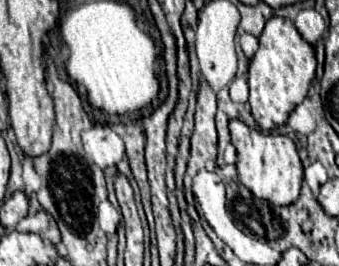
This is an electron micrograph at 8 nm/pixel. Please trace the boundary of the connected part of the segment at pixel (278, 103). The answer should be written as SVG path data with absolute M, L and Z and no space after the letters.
M279 16L269 18L263 34L259 36L259 50L248 65L248 102L253 118L263 132L285 124L291 110L303 102L311 80L315 78L315 66L315 50L301 38L295 24Z

